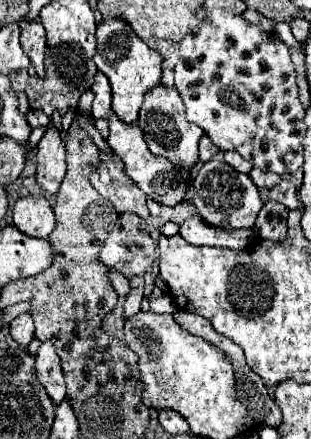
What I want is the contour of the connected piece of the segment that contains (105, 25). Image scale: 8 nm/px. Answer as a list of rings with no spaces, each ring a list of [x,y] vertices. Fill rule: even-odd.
[[[119,17],[115,19],[103,19],[97,25],[97,53],[93,57],[97,69],[109,79],[111,91],[113,91],[113,111],[117,117],[125,123],[137,121],[143,95],[153,89],[161,81],[161,61],[163,57],[159,51],[151,49],[145,41],[133,33],[131,25]]]

